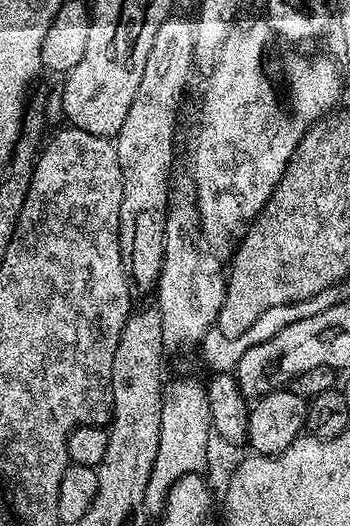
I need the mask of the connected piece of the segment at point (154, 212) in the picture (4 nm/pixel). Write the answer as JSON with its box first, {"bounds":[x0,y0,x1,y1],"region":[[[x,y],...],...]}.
{"bounds":[112,16,194,295],"region":[[[171,16],[160,24],[156,37],[152,39],[152,52],[148,52],[148,64],[144,64],[144,76],[140,76],[140,88],[132,96],[128,116],[120,132],[112,140],[116,148],[116,160],[120,160],[122,177],[122,203],[120,204],[120,252],[126,280],[135,295],[146,294],[158,285],[160,268],[164,260],[166,243],[166,216],[170,209],[170,165],[174,162],[174,125],[178,122],[178,104],[186,81],[194,70],[194,23],[188,17]]]}

